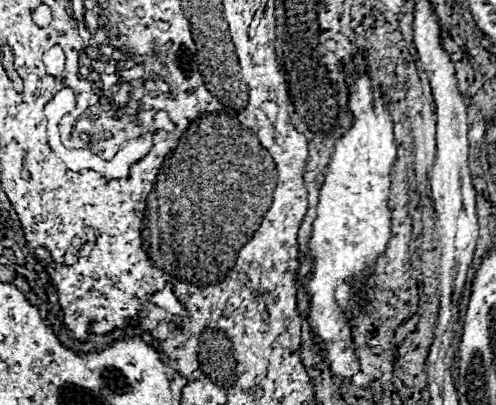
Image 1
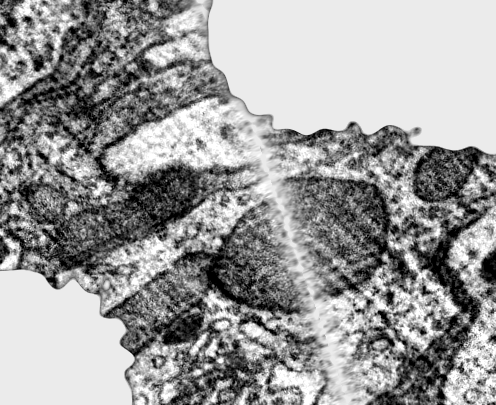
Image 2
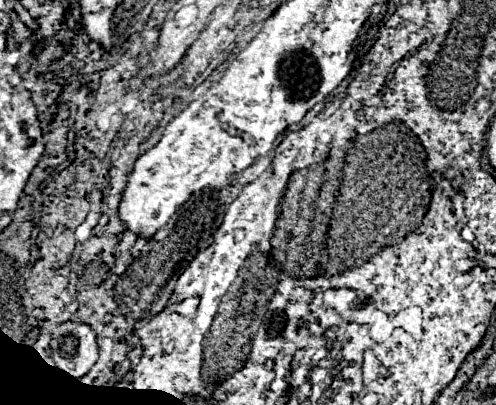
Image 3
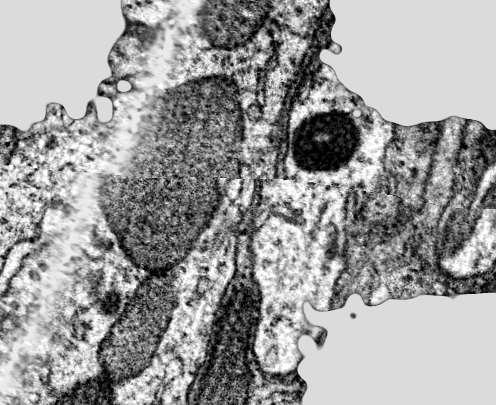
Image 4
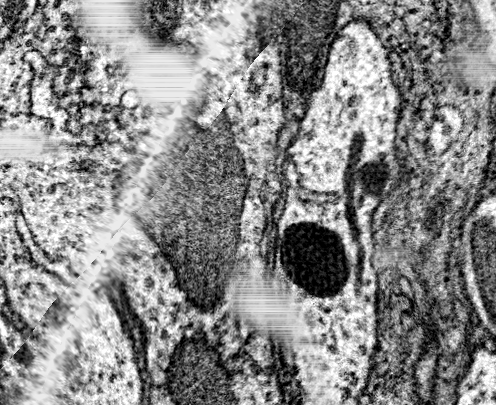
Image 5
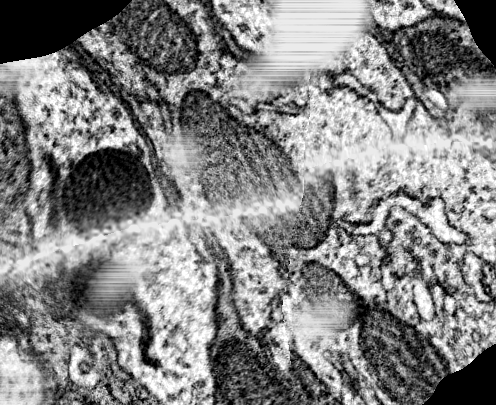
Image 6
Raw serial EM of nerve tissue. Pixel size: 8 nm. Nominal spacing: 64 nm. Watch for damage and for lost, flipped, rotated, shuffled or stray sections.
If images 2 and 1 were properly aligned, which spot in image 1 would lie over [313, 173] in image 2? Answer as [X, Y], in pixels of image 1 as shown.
[261, 229]

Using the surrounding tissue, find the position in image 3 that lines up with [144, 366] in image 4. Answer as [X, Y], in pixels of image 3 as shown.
[205, 334]

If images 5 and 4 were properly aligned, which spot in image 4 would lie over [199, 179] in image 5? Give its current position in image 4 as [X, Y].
[165, 187]

